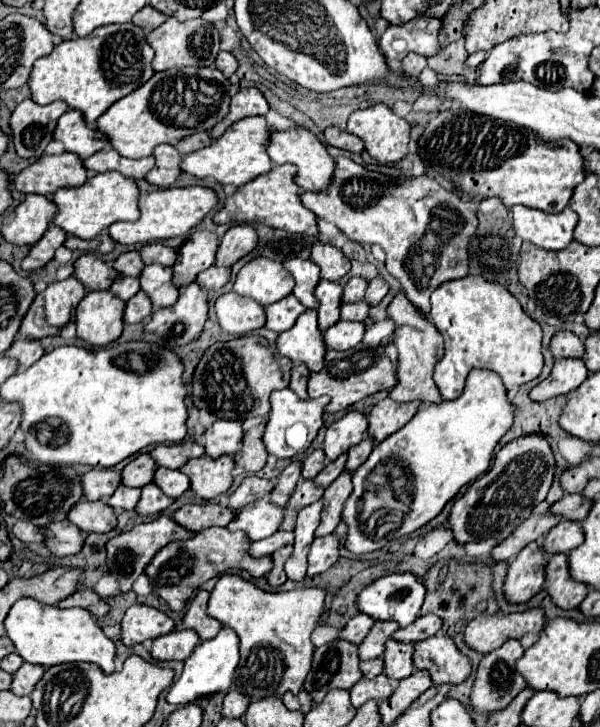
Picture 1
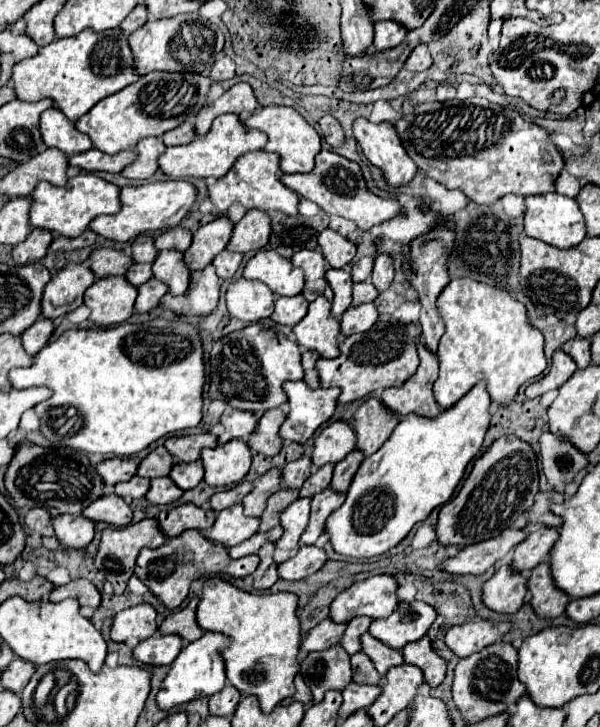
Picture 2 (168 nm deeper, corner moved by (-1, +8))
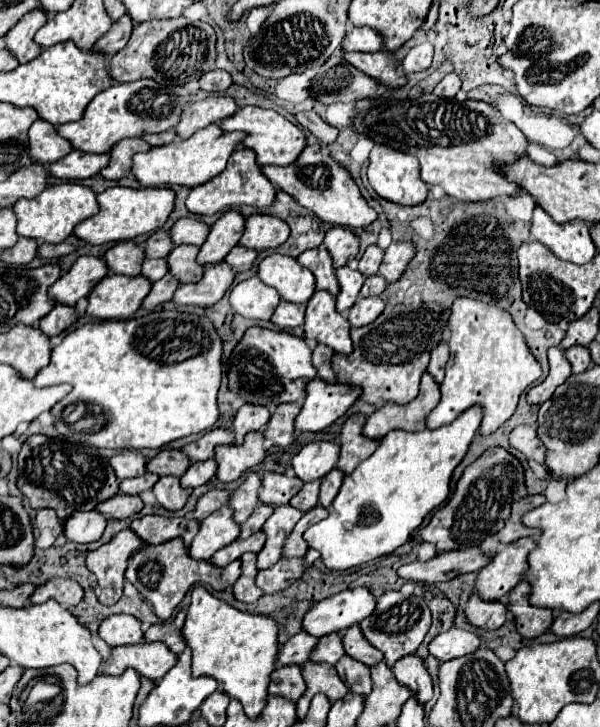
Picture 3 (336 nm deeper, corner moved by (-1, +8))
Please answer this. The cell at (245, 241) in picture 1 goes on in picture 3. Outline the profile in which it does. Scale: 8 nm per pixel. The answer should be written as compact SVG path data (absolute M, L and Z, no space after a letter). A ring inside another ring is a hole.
M251 214L245 220L245 230L239 240L241 246L253 248L257 252L267 248L277 248L289 236L289 226L269 214Z

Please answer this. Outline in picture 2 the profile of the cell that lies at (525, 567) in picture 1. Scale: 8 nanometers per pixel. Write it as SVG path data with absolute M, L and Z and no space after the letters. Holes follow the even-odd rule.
M503 566L483 584L483 604L497 614L515 614L523 606L527 594L527 578L513 572L509 566Z

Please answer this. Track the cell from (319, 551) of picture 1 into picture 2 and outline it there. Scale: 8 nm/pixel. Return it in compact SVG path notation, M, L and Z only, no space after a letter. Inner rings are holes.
M303 546L291 560L277 566L277 574L281 580L303 580L317 572L325 560L325 550L317 546Z

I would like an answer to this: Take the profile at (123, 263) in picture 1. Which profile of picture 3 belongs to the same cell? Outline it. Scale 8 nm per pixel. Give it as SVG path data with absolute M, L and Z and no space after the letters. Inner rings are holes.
M155 230L145 242L145 258L167 258L171 250L173 244L165 230Z

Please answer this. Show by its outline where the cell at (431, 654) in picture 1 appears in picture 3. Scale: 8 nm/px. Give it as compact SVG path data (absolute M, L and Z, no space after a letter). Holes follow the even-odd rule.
M407 654L393 664L393 674L399 682L409 686L417 700L425 704L433 696L433 680L425 662L417 654Z

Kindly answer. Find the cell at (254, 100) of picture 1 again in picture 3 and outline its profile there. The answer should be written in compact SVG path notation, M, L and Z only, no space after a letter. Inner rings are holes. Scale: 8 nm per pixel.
M207 96L201 102L193 102L185 108L181 122L177 124L177 134L181 138L191 138L197 130L219 122L237 112L237 100L231 96Z

